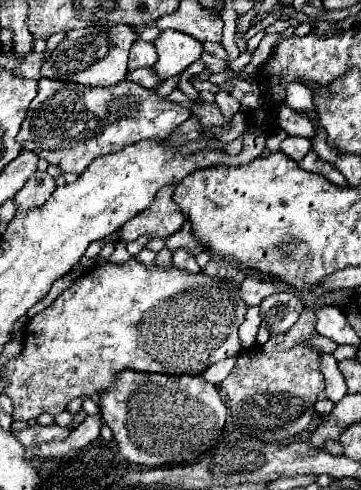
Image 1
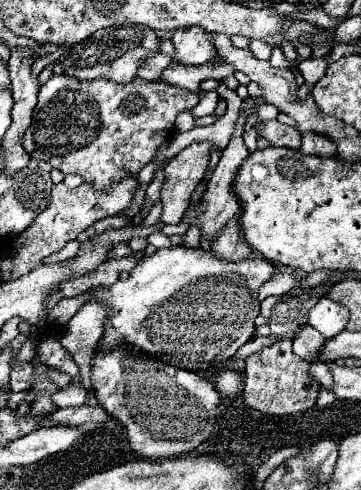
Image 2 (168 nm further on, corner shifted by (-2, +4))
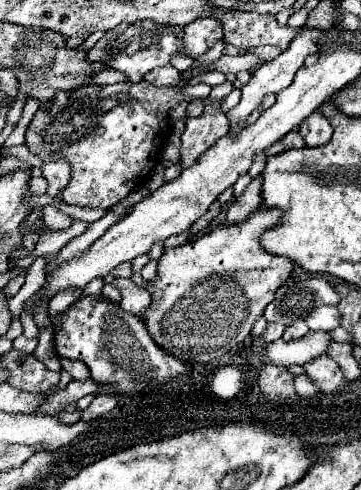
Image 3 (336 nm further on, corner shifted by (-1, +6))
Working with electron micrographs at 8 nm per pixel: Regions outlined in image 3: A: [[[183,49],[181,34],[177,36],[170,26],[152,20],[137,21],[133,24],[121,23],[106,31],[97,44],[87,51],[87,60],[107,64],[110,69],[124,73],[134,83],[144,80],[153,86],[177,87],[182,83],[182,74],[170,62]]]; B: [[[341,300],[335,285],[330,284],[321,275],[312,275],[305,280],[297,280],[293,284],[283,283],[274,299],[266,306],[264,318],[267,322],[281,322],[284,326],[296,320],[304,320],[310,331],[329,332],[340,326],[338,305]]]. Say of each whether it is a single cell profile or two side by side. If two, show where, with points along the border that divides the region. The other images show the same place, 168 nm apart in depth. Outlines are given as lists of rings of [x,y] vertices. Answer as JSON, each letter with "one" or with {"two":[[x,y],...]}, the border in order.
{"A":{"two":[[169,65],[154,67],[143,77],[144,79]]},"B":{"two":[[337,305],[319,305],[303,319]]}}

